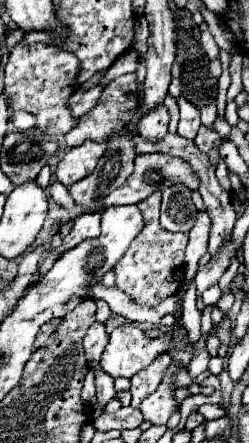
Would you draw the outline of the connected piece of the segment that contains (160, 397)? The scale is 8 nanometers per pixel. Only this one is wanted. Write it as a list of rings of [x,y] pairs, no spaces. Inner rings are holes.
[[[173,362],[161,382],[161,386],[141,402],[139,410],[143,412],[143,418],[155,426],[165,426],[169,416],[173,414],[173,410],[179,408],[179,402],[173,400],[173,374],[177,372],[177,368],[181,368],[181,362]]]

